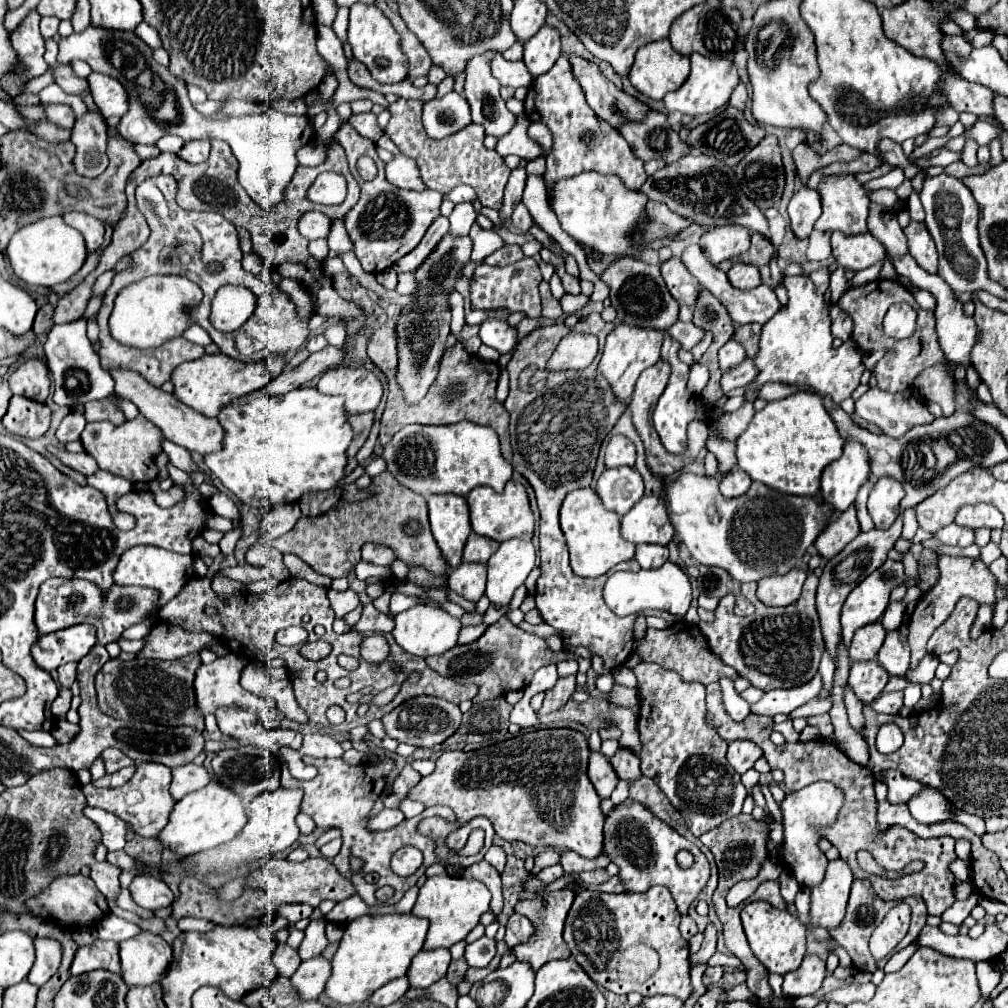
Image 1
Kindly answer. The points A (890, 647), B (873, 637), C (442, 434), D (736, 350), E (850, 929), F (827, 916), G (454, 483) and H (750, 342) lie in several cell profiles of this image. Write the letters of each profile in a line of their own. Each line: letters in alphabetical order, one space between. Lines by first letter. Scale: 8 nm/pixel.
A
B
C G
D
E
F
H

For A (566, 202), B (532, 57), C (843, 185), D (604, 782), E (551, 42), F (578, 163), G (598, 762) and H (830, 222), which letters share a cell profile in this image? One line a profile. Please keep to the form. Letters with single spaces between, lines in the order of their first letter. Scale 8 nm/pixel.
A
B E
C H
D G
F

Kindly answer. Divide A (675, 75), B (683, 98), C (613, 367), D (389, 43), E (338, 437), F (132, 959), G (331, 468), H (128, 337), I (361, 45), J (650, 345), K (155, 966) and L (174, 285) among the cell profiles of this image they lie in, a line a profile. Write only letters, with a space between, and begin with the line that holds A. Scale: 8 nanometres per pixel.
A
B
C J
D I
E G
F K
H L

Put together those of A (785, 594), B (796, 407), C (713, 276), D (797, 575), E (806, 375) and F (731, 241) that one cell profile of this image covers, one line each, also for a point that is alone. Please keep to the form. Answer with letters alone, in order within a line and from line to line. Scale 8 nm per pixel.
A D
B
C
E
F

